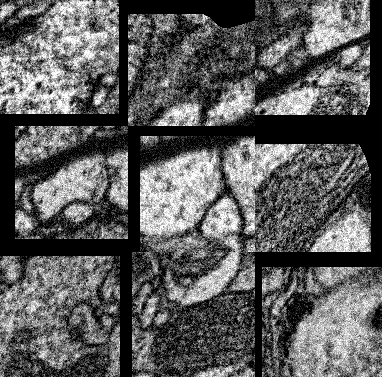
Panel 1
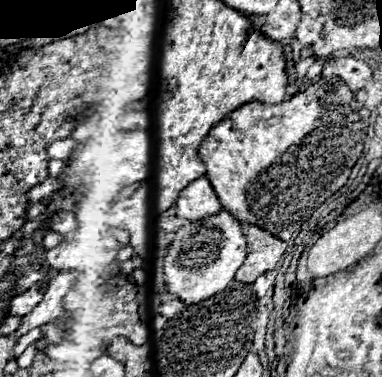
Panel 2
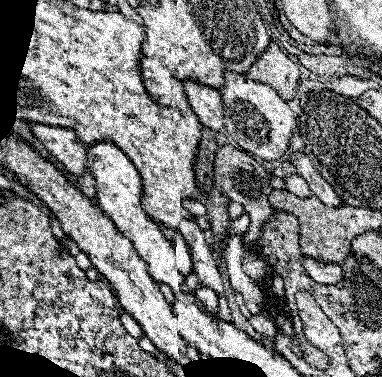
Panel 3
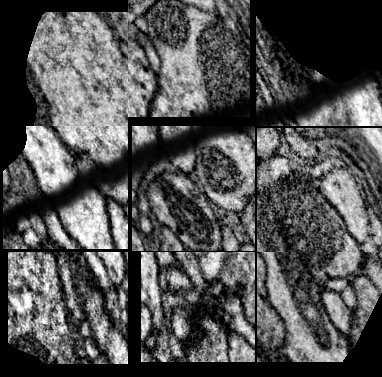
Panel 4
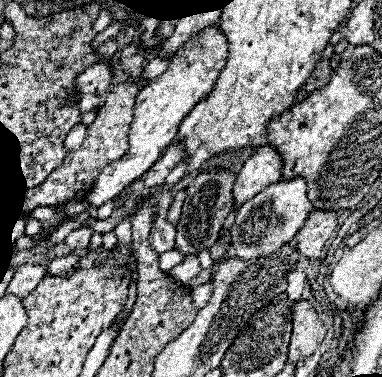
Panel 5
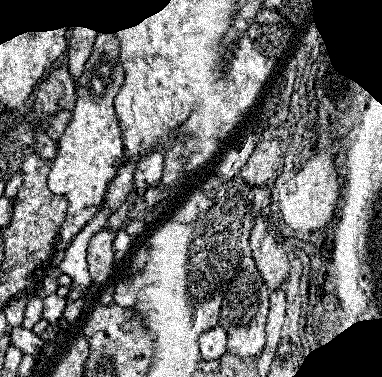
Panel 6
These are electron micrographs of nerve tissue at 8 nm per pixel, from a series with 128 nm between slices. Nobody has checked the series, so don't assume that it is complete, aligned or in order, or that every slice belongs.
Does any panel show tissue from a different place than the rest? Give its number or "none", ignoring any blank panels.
none

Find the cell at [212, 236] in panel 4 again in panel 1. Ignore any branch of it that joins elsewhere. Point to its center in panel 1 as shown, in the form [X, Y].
[142, 266]

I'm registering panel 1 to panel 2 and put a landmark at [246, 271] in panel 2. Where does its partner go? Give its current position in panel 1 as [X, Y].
[244, 275]

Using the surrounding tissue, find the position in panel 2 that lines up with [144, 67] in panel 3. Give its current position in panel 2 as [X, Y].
[239, 108]

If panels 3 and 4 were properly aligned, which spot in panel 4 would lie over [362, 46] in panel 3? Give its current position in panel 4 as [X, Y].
[351, 135]

